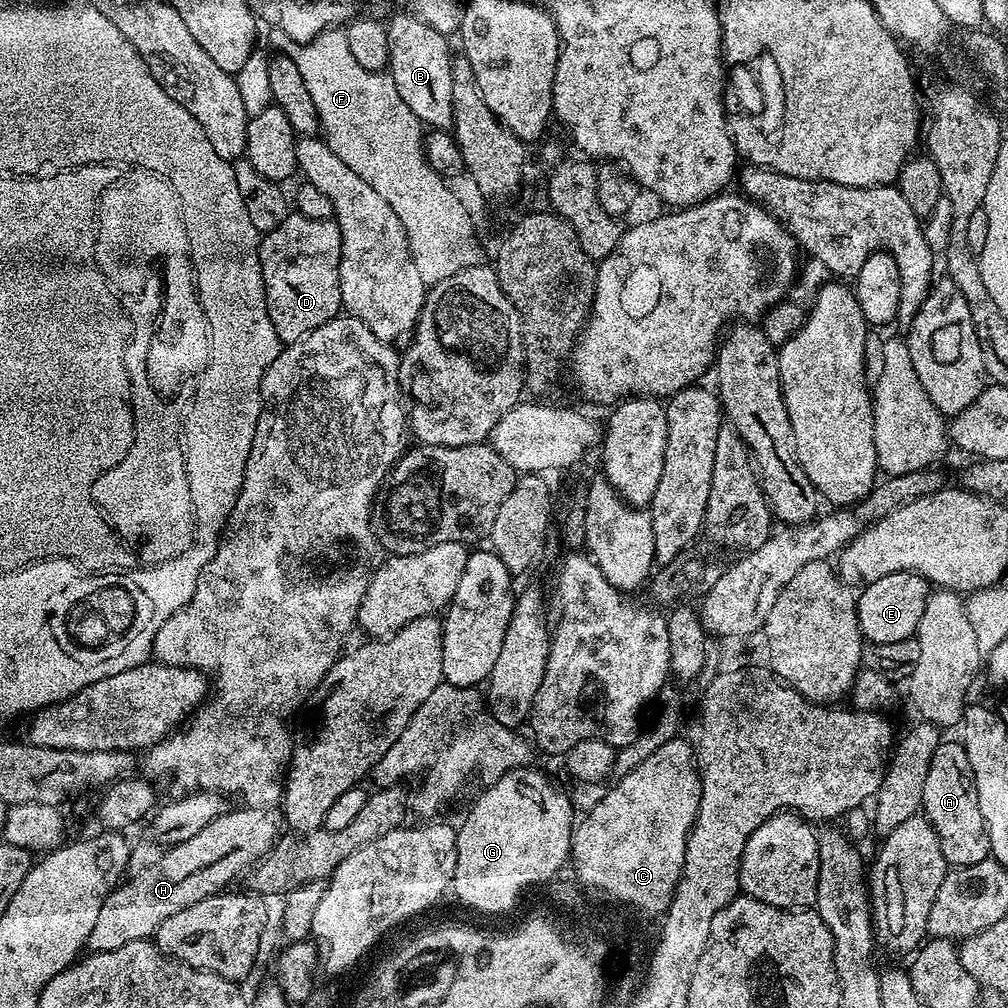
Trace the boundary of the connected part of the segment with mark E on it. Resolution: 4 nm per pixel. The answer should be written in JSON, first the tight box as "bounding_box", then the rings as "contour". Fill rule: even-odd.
{"bounding_box":[856,572,930,646],"contour":[[[895,572],[886,574],[874,582],[864,584],[859,593],[856,609],[860,633],[872,646],[900,646],[903,640],[911,641],[916,635],[916,627],[922,622],[922,612],[930,595],[930,585],[917,572]]]}

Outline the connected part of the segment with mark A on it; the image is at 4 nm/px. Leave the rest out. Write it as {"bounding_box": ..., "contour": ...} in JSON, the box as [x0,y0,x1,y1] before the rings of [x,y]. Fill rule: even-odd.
{"bounding_box":[922,739,992,868],"contour":[[[945,739],[934,750],[922,791],[922,815],[932,824],[942,846],[942,854],[952,868],[974,866],[974,862],[989,859],[992,847],[978,806],[976,784],[972,781],[970,758],[959,739]]]}

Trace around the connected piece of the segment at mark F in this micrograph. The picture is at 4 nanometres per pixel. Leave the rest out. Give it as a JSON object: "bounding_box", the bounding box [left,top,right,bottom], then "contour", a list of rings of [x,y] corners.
{"bounding_box":[290,30,481,286],"contour":[[[340,30],[323,32],[309,44],[296,44],[293,49],[290,55],[294,66],[298,66],[298,74],[302,74],[302,82],[306,82],[306,90],[310,90],[310,98],[314,98],[323,139],[330,150],[342,158],[342,162],[346,162],[359,178],[382,194],[391,209],[398,214],[422,282],[431,286],[450,278],[450,274],[458,274],[458,270],[466,270],[481,263],[480,240],[474,234],[473,224],[466,218],[457,199],[450,194],[445,180],[426,162],[425,129],[414,110],[402,102],[402,94],[398,94],[398,86],[394,86],[391,75],[362,70],[362,66],[358,66],[357,60],[350,55],[350,46],[346,46],[346,38]]]}

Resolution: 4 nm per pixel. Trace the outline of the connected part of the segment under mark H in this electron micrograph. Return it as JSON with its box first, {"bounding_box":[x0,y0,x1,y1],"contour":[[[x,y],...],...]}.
{"bounding_box":[86,806,282,953],"contour":[[[240,806],[237,812],[225,810],[214,818],[194,838],[184,844],[171,845],[152,866],[142,870],[134,877],[127,877],[115,890],[109,891],[102,902],[102,910],[98,910],[98,918],[94,922],[94,930],[90,930],[86,948],[89,953],[118,950],[118,946],[126,946],[126,942],[146,940],[155,937],[158,926],[170,914],[178,914],[178,910],[186,910],[186,906],[194,906],[194,902],[202,902],[202,898],[210,898],[229,887],[231,880],[247,873],[265,856],[277,842],[282,832],[282,820],[275,816],[272,808],[249,808]]]}

